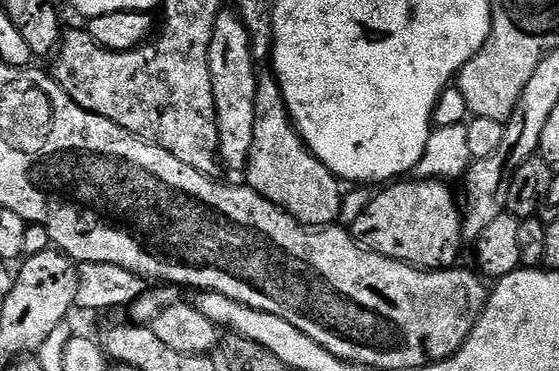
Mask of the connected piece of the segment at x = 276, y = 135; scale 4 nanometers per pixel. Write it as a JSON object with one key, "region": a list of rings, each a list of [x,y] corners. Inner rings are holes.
{"region":[[[261,72],[255,88],[255,134],[251,136],[251,152],[243,171],[244,181],[259,196],[271,200],[283,212],[287,212],[302,226],[320,228],[332,226],[340,216],[343,186],[336,174],[326,168],[309,151],[294,126],[283,100],[277,75]]]}

